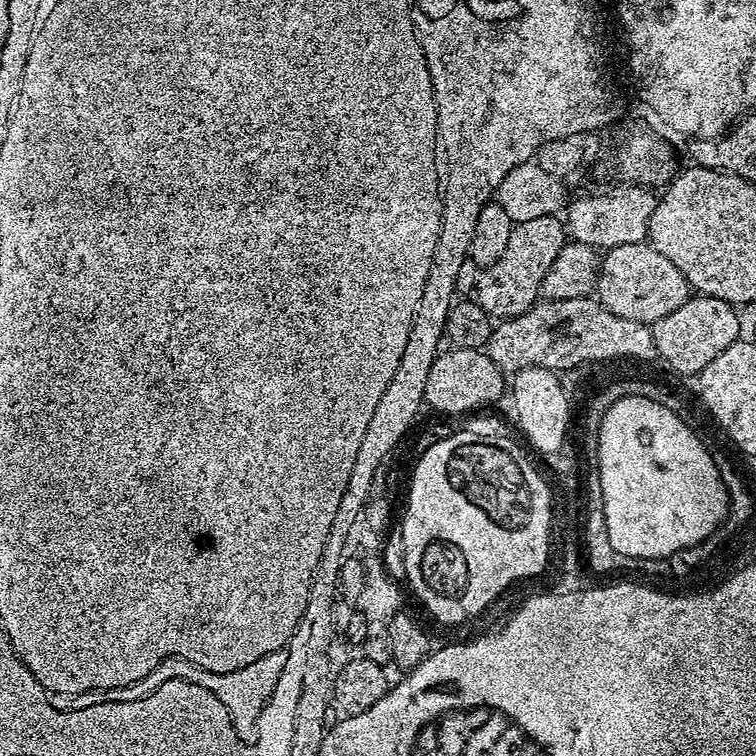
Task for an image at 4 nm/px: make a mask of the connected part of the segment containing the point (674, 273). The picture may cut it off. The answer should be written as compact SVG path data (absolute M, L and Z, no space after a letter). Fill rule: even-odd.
M647 242L607 249L602 256L594 292L604 308L610 310L610 314L618 314L622 318L630 318L649 326L655 324L657 320L666 318L666 314L674 314L674 310L678 310L678 306L685 304L690 295L690 289L682 270L678 270L678 266L670 262L670 258L658 254L658 250L654 250L654 246Z

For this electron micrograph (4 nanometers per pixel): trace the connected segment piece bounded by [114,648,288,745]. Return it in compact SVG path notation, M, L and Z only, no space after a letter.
M279 648L270 654L262 654L258 662L250 662L250 666L242 666L242 670L230 670L230 674L214 674L210 670L202 670L202 666L194 666L180 659L179 656L171 656L153 670L156 676L152 673L146 674L146 678L126 686L123 692L115 694L114 697L132 700L135 697L141 697L142 694L149 696L151 692L158 690L158 686L162 686L162 682L171 680L185 680L191 684L206 686L206 690L210 690L210 694L214 694L214 698L218 698L218 702L226 706L238 738L252 745L256 740L256 723L266 702L270 702L270 694L274 694L274 686L278 686L278 678L286 666L287 653L287 648Z

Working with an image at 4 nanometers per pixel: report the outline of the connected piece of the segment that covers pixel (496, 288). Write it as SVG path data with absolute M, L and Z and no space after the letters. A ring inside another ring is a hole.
M543 216L515 225L510 242L506 242L506 250L502 250L502 258L479 273L474 300L492 318L508 320L530 310L537 303L542 278L546 278L546 270L550 270L566 243L565 225L558 221L556 216Z

